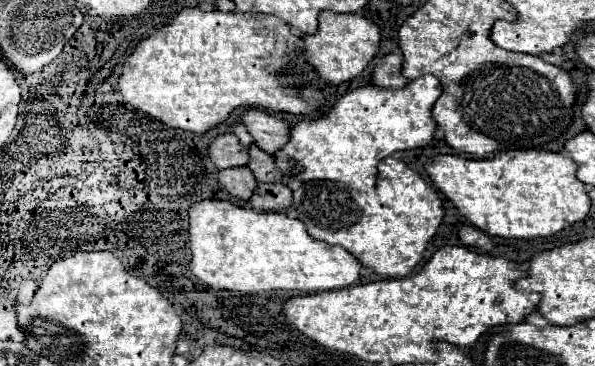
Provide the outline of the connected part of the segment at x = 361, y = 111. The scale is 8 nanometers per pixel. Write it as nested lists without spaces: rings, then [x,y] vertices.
[[[421,76],[409,82],[405,88],[389,90],[379,86],[363,86],[347,92],[329,114],[319,120],[303,118],[291,128],[289,146],[281,148],[273,158],[277,168],[293,180],[333,180],[361,192],[377,186],[377,164],[399,150],[413,150],[427,146],[437,130],[437,122],[431,116],[433,104],[441,96],[441,82],[435,76]]]

